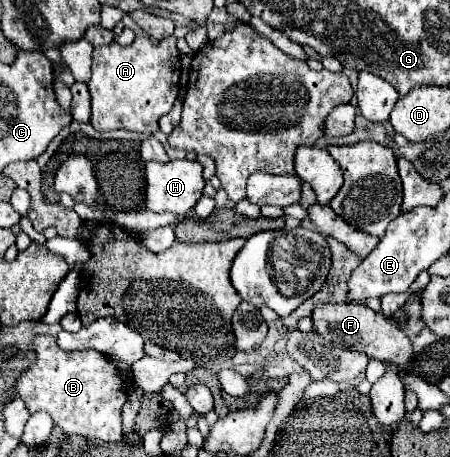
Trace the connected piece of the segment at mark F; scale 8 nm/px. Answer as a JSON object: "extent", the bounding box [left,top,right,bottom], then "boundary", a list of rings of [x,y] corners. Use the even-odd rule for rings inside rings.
{"extent":[313,302,413,370],"boundary":[[[345,302],[345,304],[317,304],[313,312],[313,326],[315,332],[327,338],[331,344],[365,352],[369,358],[375,358],[385,364],[393,364],[399,370],[409,370],[411,366],[411,356],[413,356],[413,346],[411,340],[405,336],[405,332],[399,328],[397,322],[389,320],[387,316],[373,312],[365,304],[355,304],[355,302]]]}

